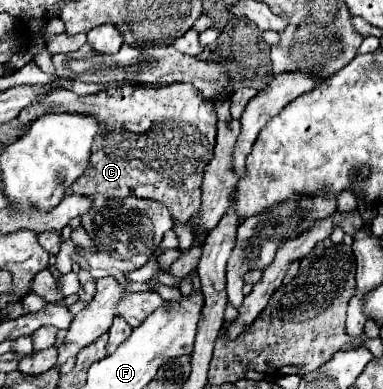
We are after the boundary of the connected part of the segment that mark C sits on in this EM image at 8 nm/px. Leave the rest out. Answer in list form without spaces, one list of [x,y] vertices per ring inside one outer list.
[[[127,83],[109,87],[107,93],[99,95],[77,95],[61,89],[53,91],[43,105],[27,107],[23,123],[35,121],[51,107],[65,107],[65,113],[93,115],[103,131],[103,149],[91,151],[89,167],[83,177],[71,185],[73,193],[153,199],[163,203],[175,221],[189,221],[199,209],[203,171],[215,147],[217,115],[213,105],[203,101],[193,85],[173,83],[165,87],[143,87]]]

